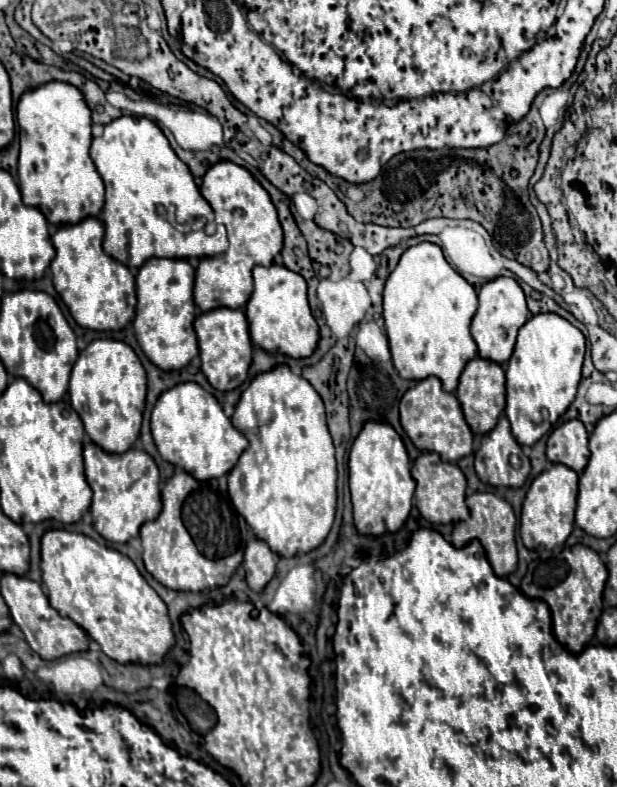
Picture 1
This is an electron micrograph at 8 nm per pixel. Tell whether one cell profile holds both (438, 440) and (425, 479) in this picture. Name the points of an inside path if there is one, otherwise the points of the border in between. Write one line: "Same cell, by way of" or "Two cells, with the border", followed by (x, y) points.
Two cells, with the border (421, 452), (436, 452), (444, 461), (447, 461), (448, 463), (457, 464)

